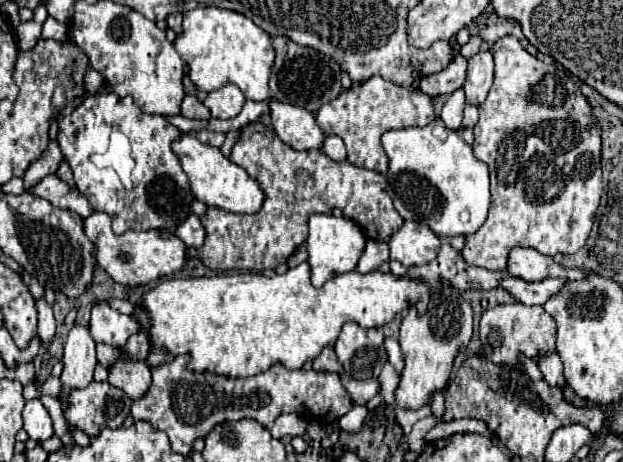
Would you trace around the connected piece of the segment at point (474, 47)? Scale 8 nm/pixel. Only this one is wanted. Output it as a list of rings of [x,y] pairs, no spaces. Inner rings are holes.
[[[471,37],[469,43],[465,43],[465,45],[459,47],[459,51],[453,47],[453,59],[455,59],[455,55],[463,55],[465,59],[469,59],[471,55],[475,55],[475,53],[479,51],[479,45],[481,45],[481,43],[483,43],[483,41],[481,41],[479,37]]]

